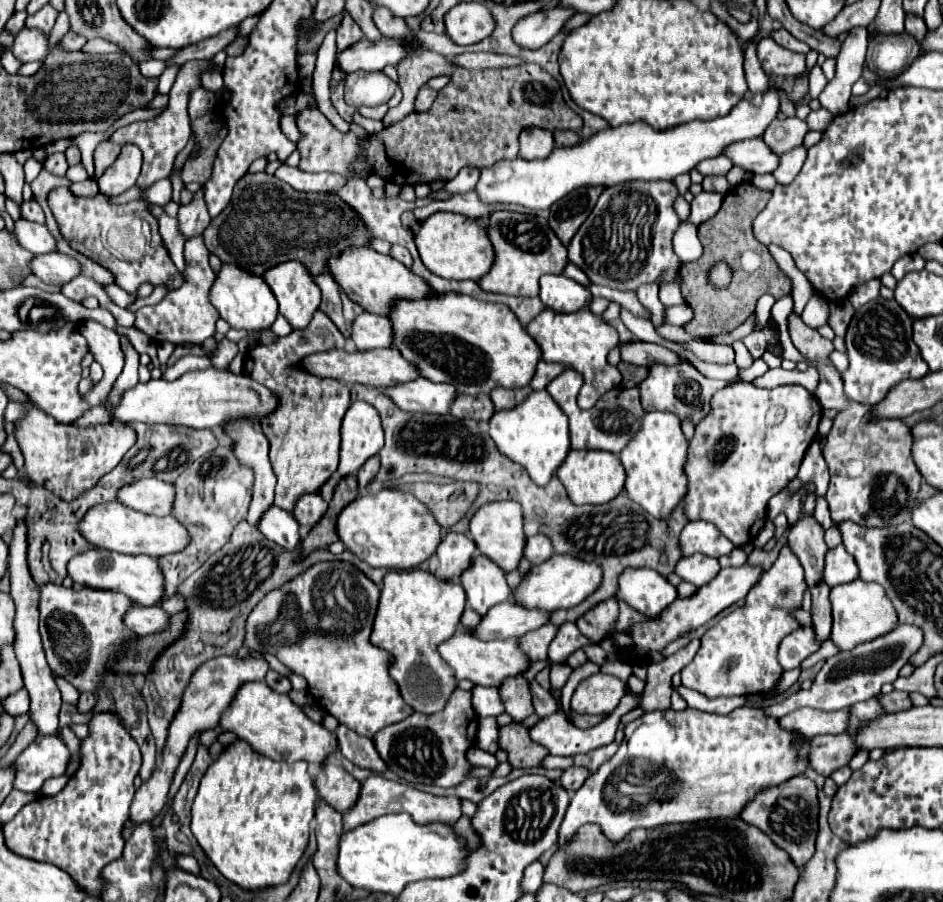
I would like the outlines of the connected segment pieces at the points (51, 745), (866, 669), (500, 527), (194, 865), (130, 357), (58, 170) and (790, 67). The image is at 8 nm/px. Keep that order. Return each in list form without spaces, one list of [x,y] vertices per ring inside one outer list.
[[[52,734],[50,738],[36,736],[12,764],[16,768],[14,788],[22,792],[38,792],[44,780],[64,774],[68,760],[70,752],[58,734]]]
[[[902,624],[888,636],[880,636],[876,640],[858,644],[856,648],[852,648],[848,652],[840,652],[840,654],[828,658],[808,690],[798,690],[796,694],[788,696],[784,702],[764,706],[762,710],[766,716],[782,718],[788,712],[792,712],[796,708],[804,708],[804,706],[818,708],[818,710],[840,710],[840,708],[848,708],[856,702],[876,698],[880,694],[882,684],[894,682],[898,678],[900,668],[908,662],[908,658],[920,646],[922,646],[922,630],[916,626],[910,626],[910,624]]]
[[[502,500],[502,502],[488,502],[480,506],[474,516],[470,518],[468,534],[472,536],[476,548],[488,556],[492,562],[496,562],[502,570],[514,570],[518,566],[518,560],[522,558],[524,548],[524,530],[522,530],[522,508],[514,500]]]
[[[178,856],[178,868],[182,868],[184,872],[190,872],[190,874],[202,874],[200,870],[200,864],[194,856]]]
[[[122,336],[122,350],[124,350],[124,354],[126,354],[126,366],[124,366],[122,374],[118,376],[114,388],[112,388],[114,398],[116,398],[122,390],[128,390],[128,388],[132,388],[132,386],[138,382],[138,364],[140,364],[140,362],[138,362],[138,352],[136,352],[136,348],[132,346],[132,342],[128,340],[128,336]]]
[[[56,152],[56,154],[50,154],[46,158],[46,170],[56,174],[56,176],[64,176],[66,170],[68,170],[68,164],[66,164],[66,158],[64,158],[64,152]]]
[[[770,36],[758,42],[758,58],[768,76],[788,78],[806,70],[806,54],[792,52],[780,44],[776,44]]]

